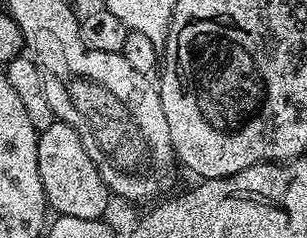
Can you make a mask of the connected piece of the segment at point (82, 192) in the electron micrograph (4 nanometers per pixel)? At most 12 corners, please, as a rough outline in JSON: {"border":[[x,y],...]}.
{"border":[[39,132],[38,177],[57,216],[104,219],[110,192],[82,137]]}

